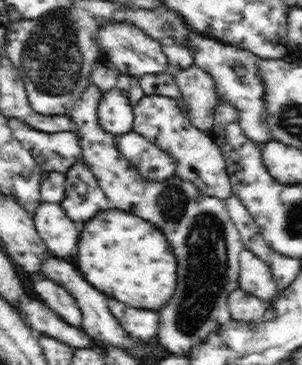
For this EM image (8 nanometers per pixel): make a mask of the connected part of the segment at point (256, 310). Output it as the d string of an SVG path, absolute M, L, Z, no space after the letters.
M240 281L228 295L228 310L232 319L256 322L262 318L267 306L265 300L244 289Z

